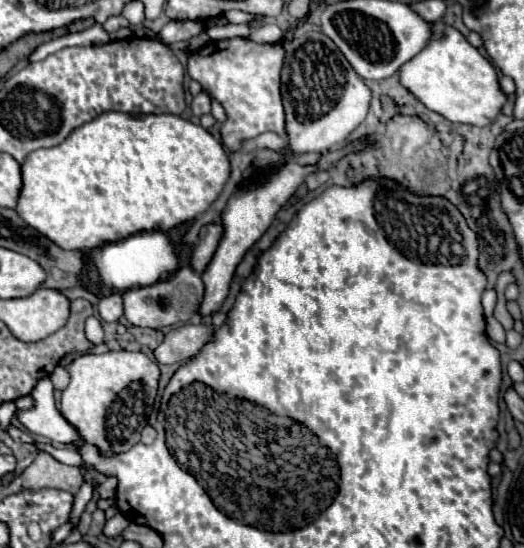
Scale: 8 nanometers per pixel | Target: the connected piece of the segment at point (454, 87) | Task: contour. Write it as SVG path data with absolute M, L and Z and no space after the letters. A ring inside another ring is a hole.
M442 21L434 23L430 43L414 59L402 65L400 81L428 109L444 115L452 123L468 123L478 127L492 125L508 99L500 89L494 65L482 57L458 29L446 27Z

